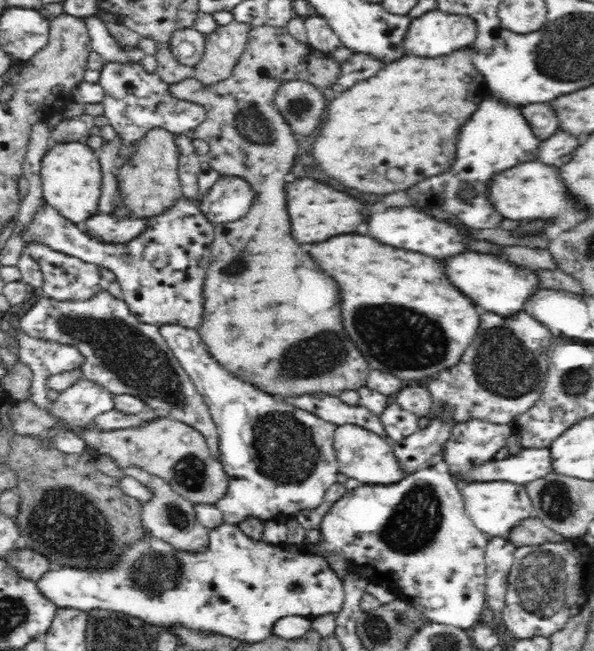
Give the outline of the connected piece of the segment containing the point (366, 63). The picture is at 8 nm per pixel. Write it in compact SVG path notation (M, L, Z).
M353 53L344 63L339 79L331 86L331 89L338 94L358 82L358 78L370 78L370 74L376 74L388 64L382 57L374 57L366 53Z

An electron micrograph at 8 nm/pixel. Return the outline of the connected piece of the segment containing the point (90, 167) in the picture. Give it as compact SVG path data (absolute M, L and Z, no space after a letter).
M84 140L52 141L40 162L39 174L46 203L73 223L86 221L96 215L96 202L100 196L103 179L102 164L96 151L86 145Z

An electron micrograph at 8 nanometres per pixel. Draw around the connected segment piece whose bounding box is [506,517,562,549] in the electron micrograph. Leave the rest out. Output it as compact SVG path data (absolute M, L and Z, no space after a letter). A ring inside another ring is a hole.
M529 517L512 528L506 540L515 549L518 549L522 546L536 546L542 545L544 542L555 542L560 538L562 537L546 527L538 518Z

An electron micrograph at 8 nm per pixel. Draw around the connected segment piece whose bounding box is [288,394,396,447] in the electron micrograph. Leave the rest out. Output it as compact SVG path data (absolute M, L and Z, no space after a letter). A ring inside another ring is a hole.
M311 394L308 397L296 397L288 400L297 402L302 410L310 411L328 422L333 422L336 427L348 423L358 425L366 431L374 431L374 434L384 438L391 447L396 444L381 419L362 405L351 406L340 401L338 397L327 394Z

